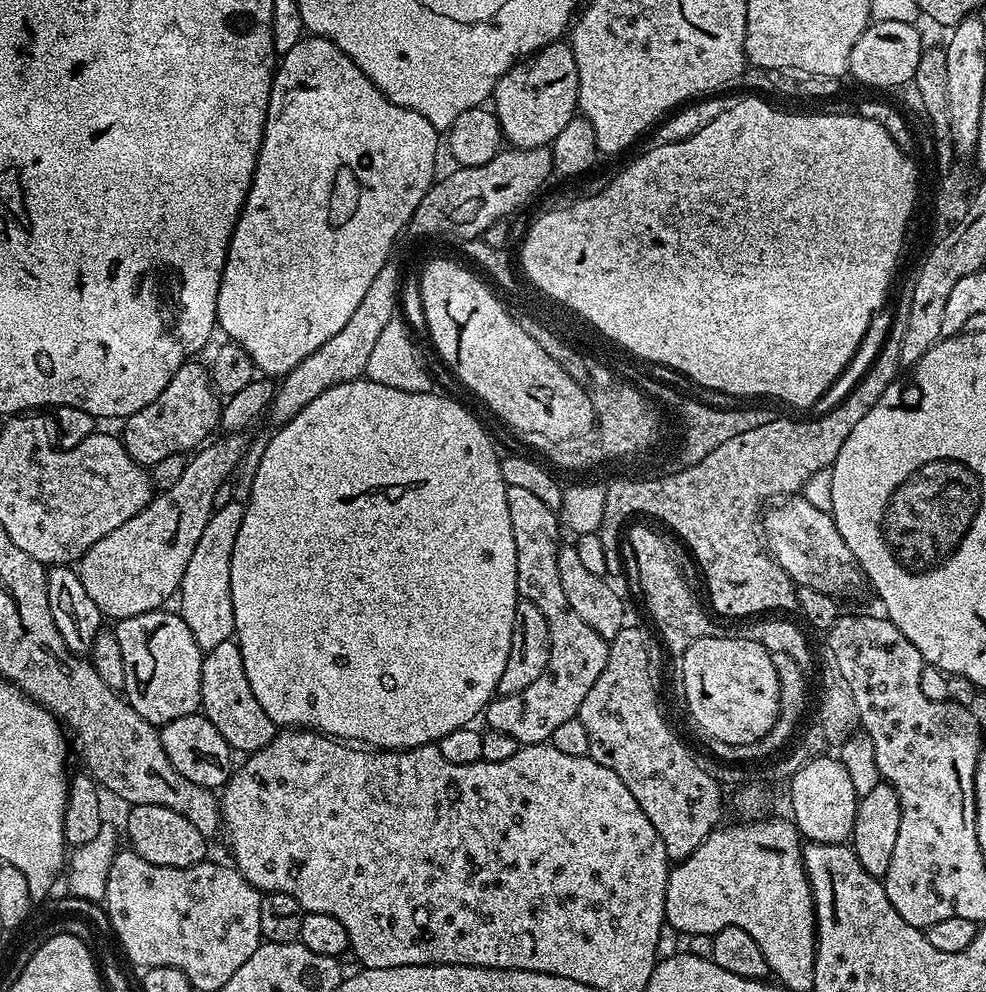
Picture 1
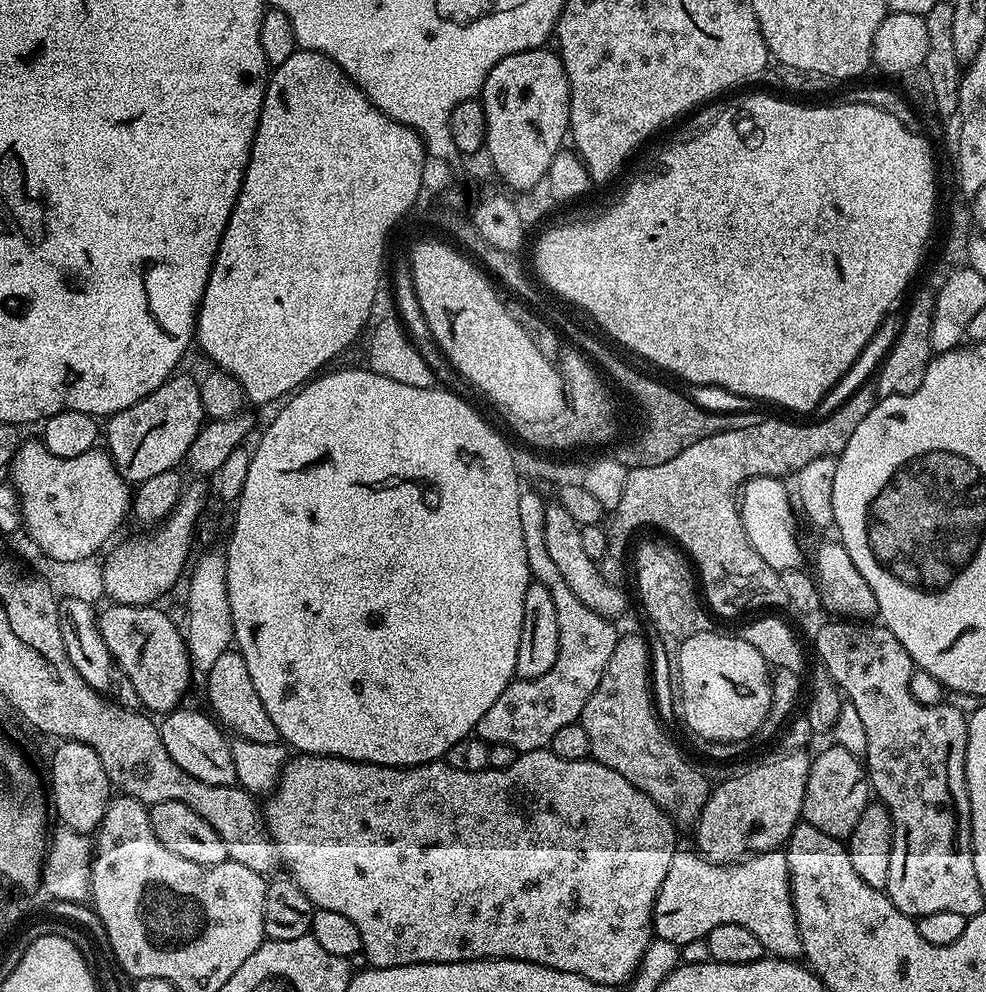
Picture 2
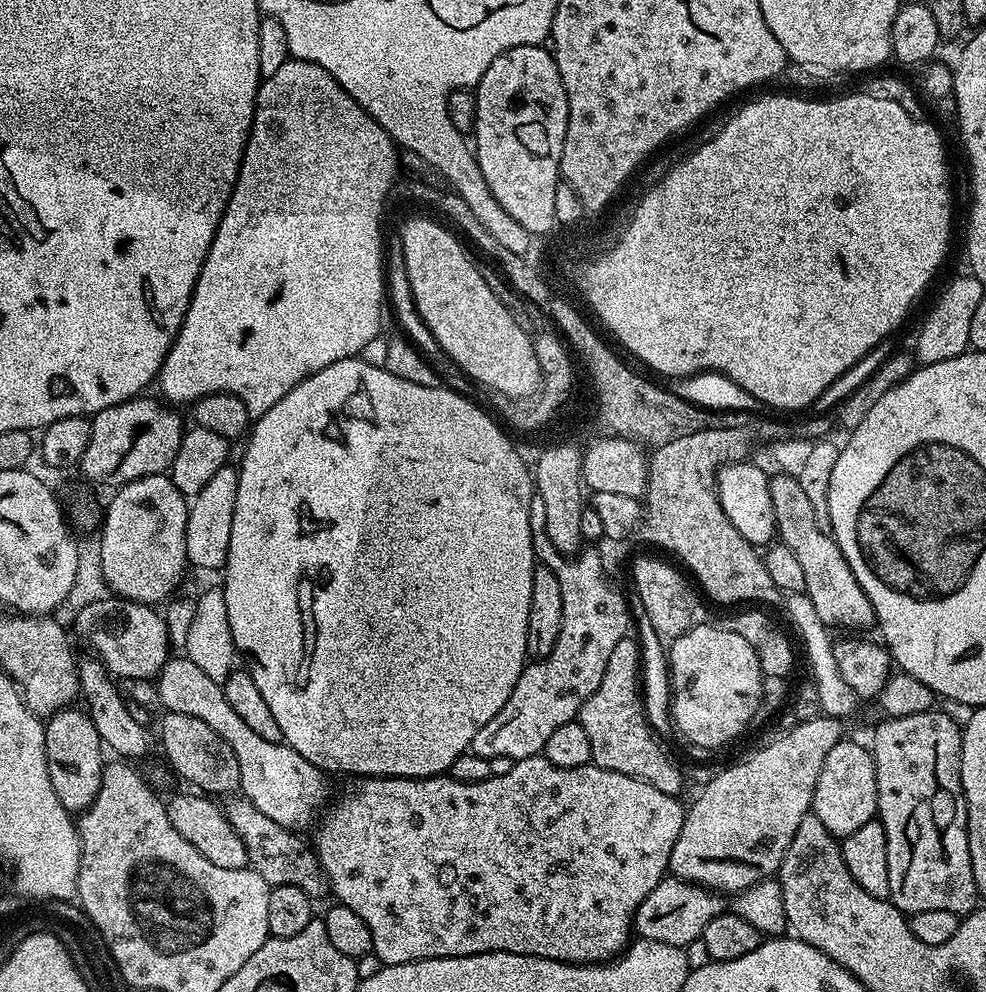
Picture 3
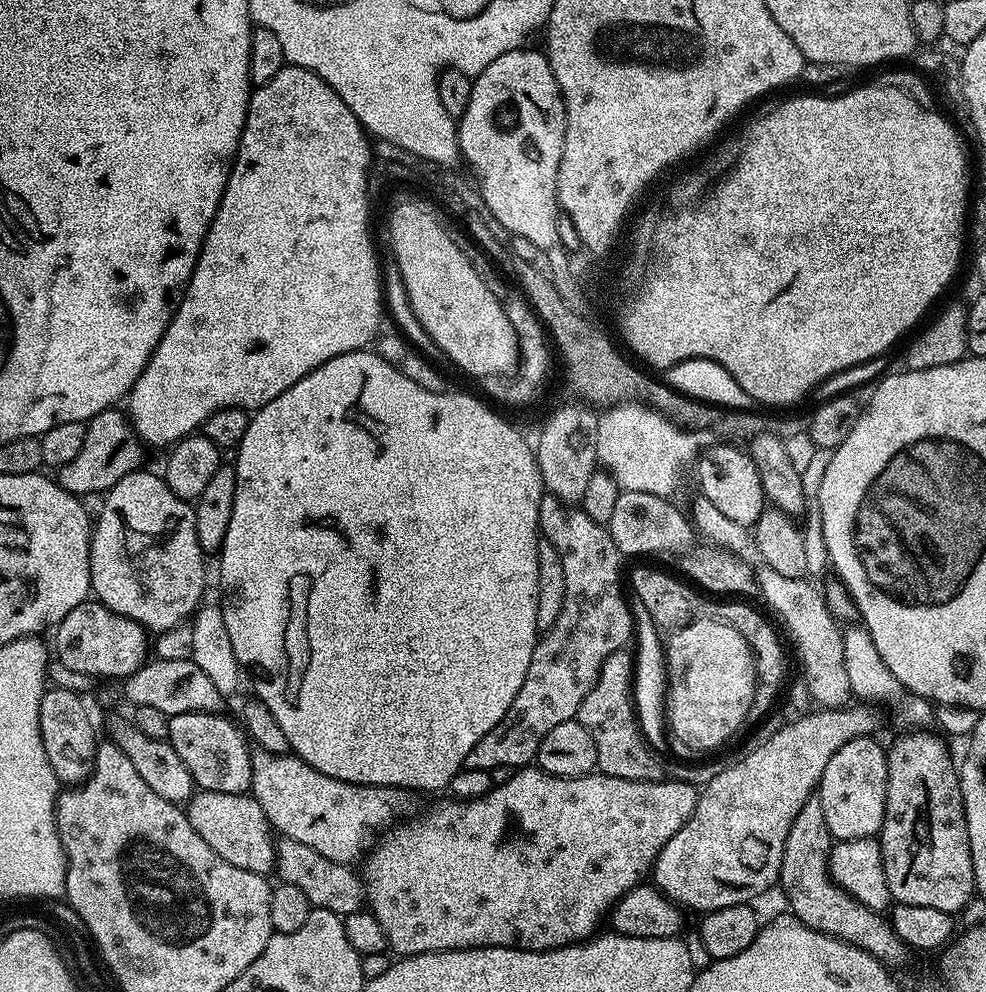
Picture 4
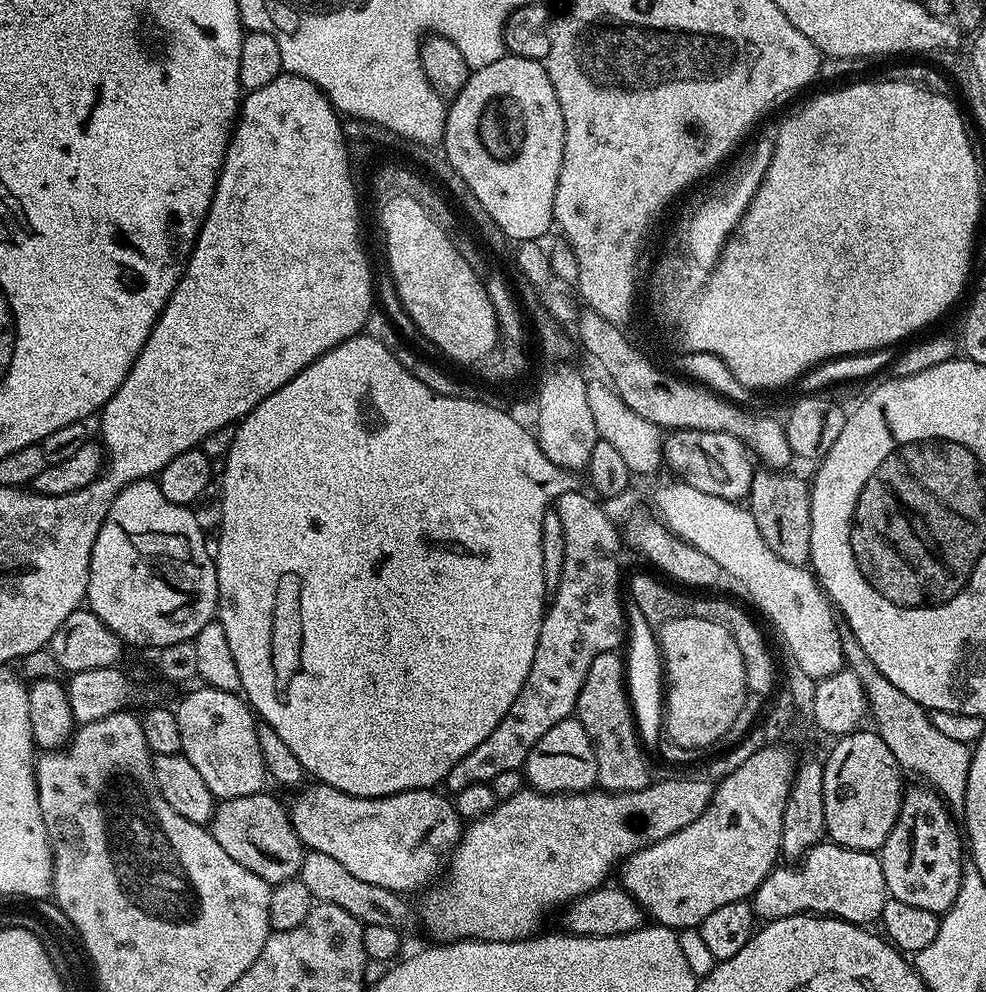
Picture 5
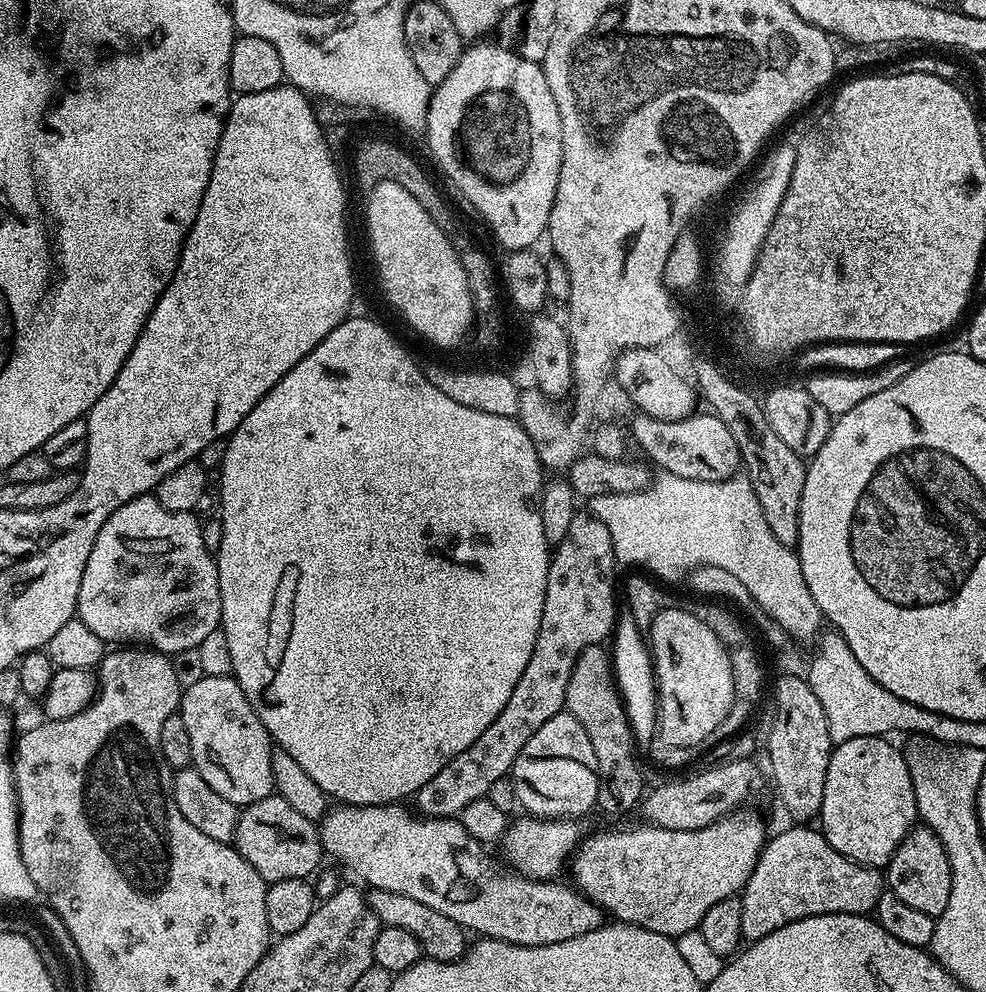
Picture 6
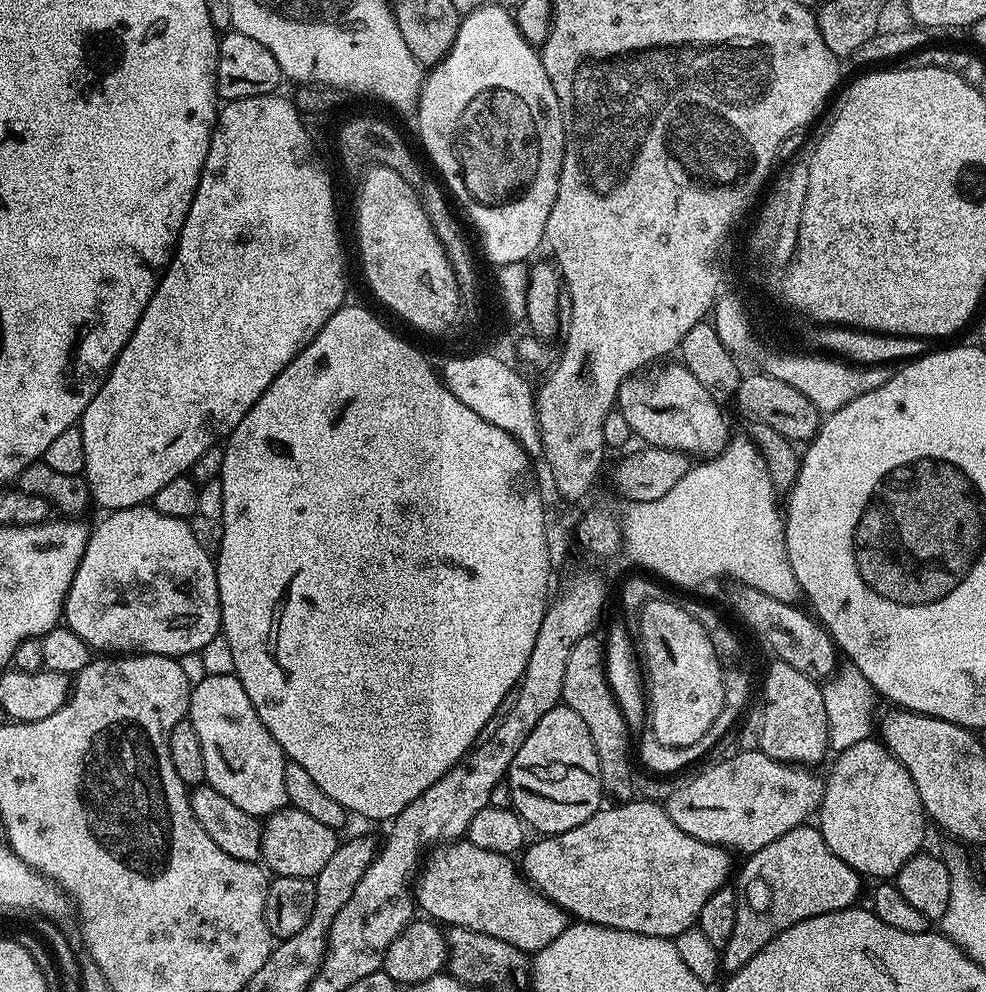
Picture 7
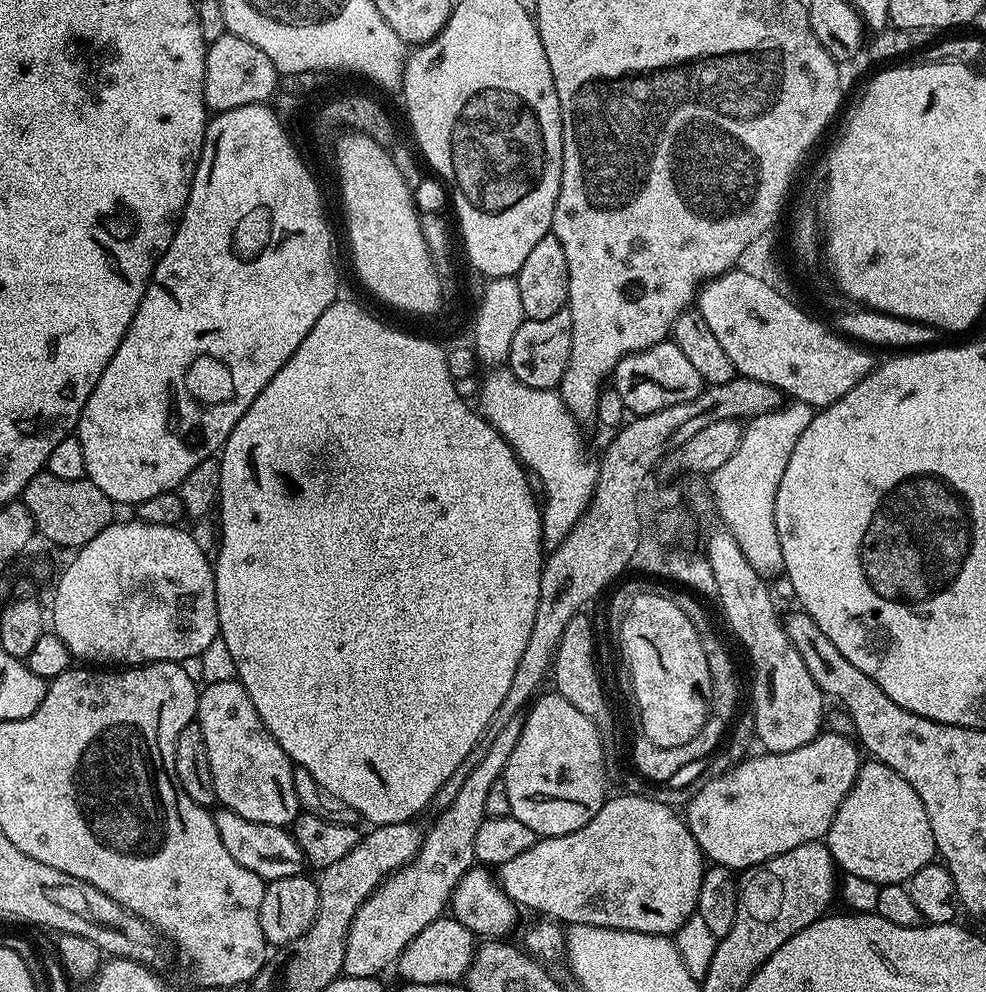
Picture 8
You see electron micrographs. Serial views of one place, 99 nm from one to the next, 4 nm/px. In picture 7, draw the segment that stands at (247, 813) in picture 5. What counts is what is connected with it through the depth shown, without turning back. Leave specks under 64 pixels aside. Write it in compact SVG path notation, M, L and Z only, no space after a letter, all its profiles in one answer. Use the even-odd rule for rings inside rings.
M285 806L263 821L260 854L269 873L294 878L315 878L322 866L330 862L330 854L334 854L338 843L336 836L337 833L330 826L322 826L322 822L310 818L310 814L302 814L302 810Z

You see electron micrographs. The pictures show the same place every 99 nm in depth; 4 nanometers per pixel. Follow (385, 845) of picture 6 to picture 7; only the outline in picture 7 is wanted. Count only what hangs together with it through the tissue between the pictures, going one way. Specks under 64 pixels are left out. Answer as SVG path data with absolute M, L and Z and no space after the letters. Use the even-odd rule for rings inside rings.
M467 838L445 843L423 861L414 880L415 903L425 917L441 925L502 938L525 954L540 952L568 928L570 917L532 887L514 861L512 856L481 850Z

